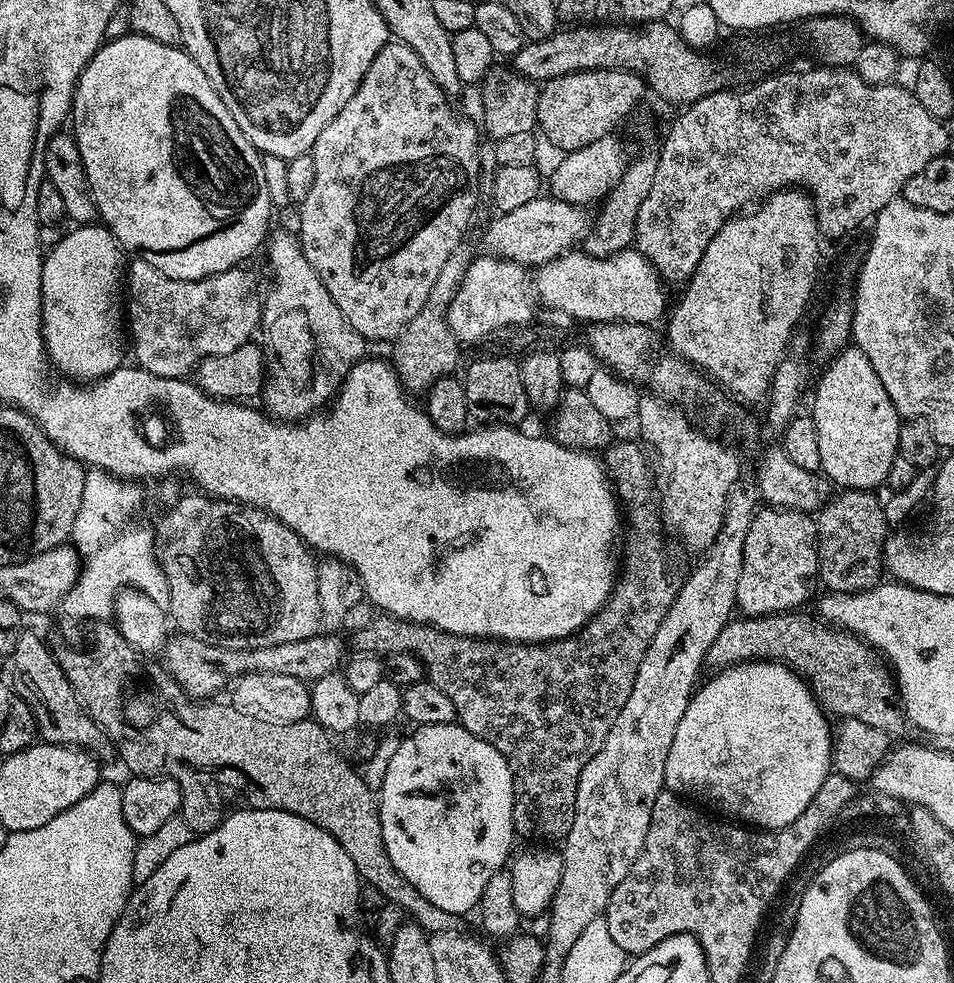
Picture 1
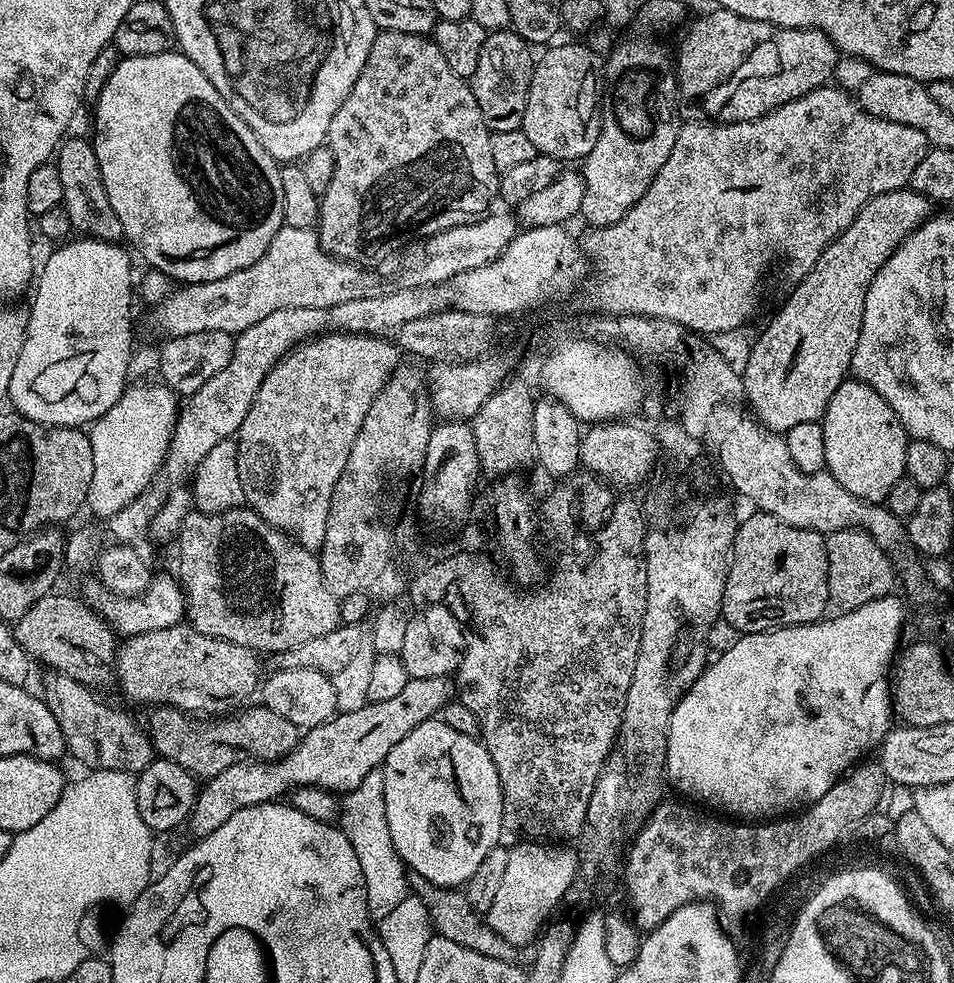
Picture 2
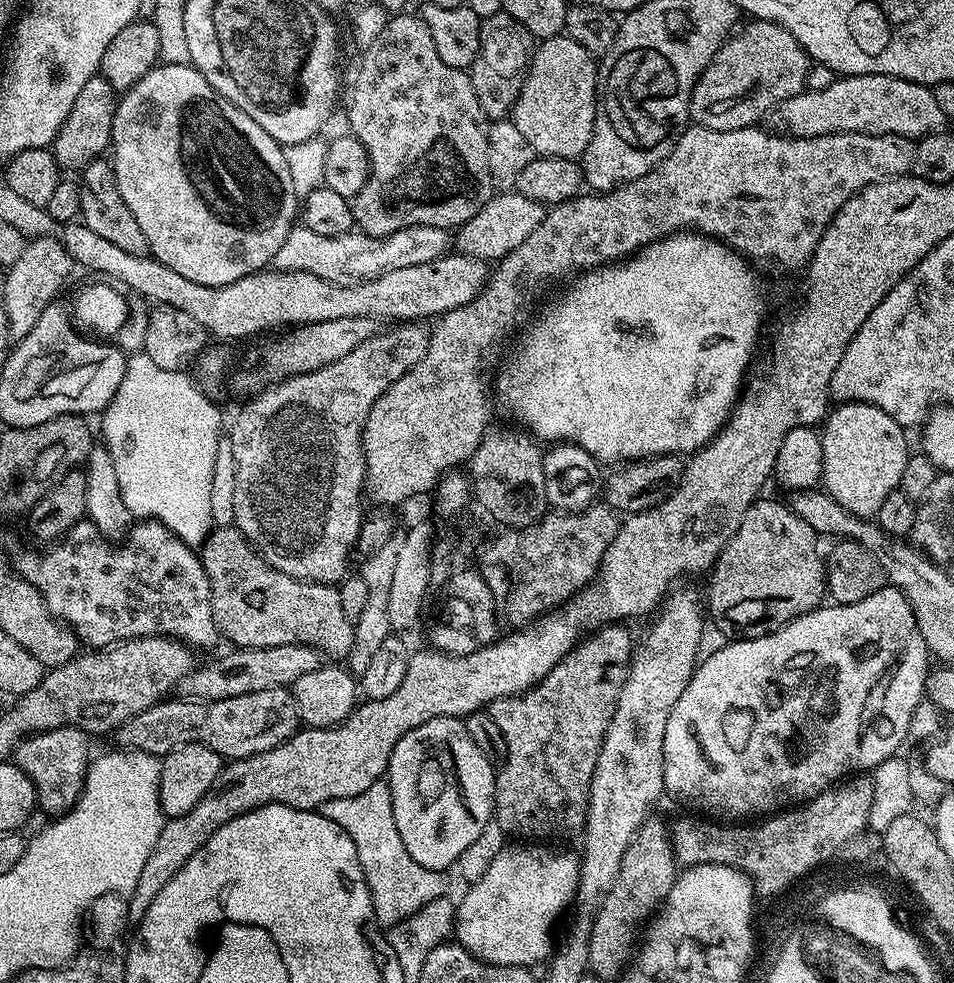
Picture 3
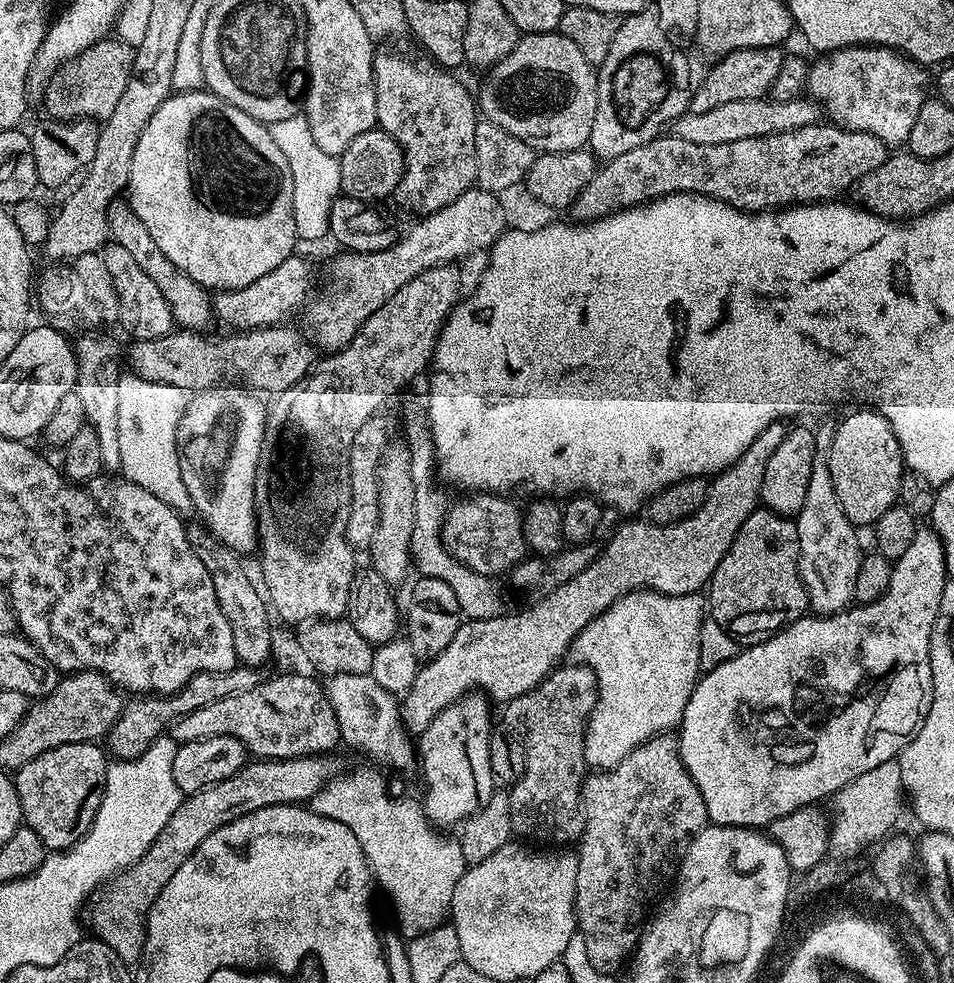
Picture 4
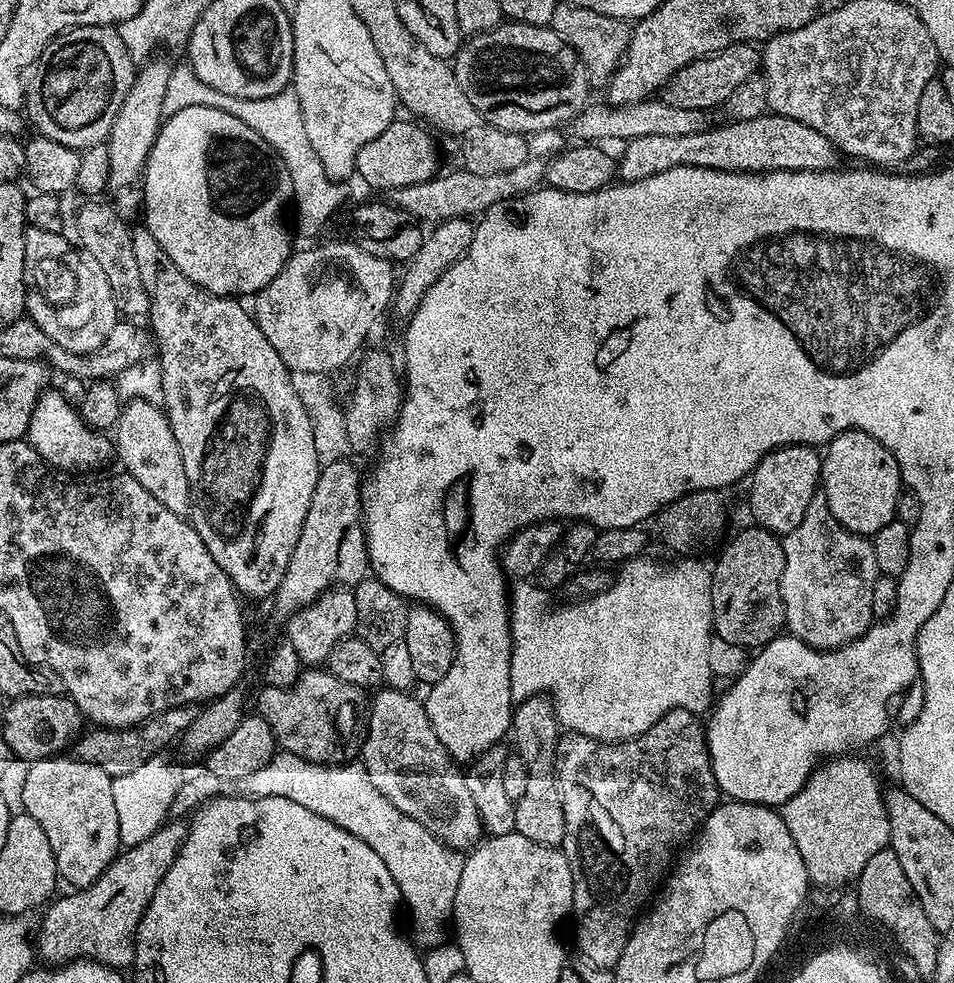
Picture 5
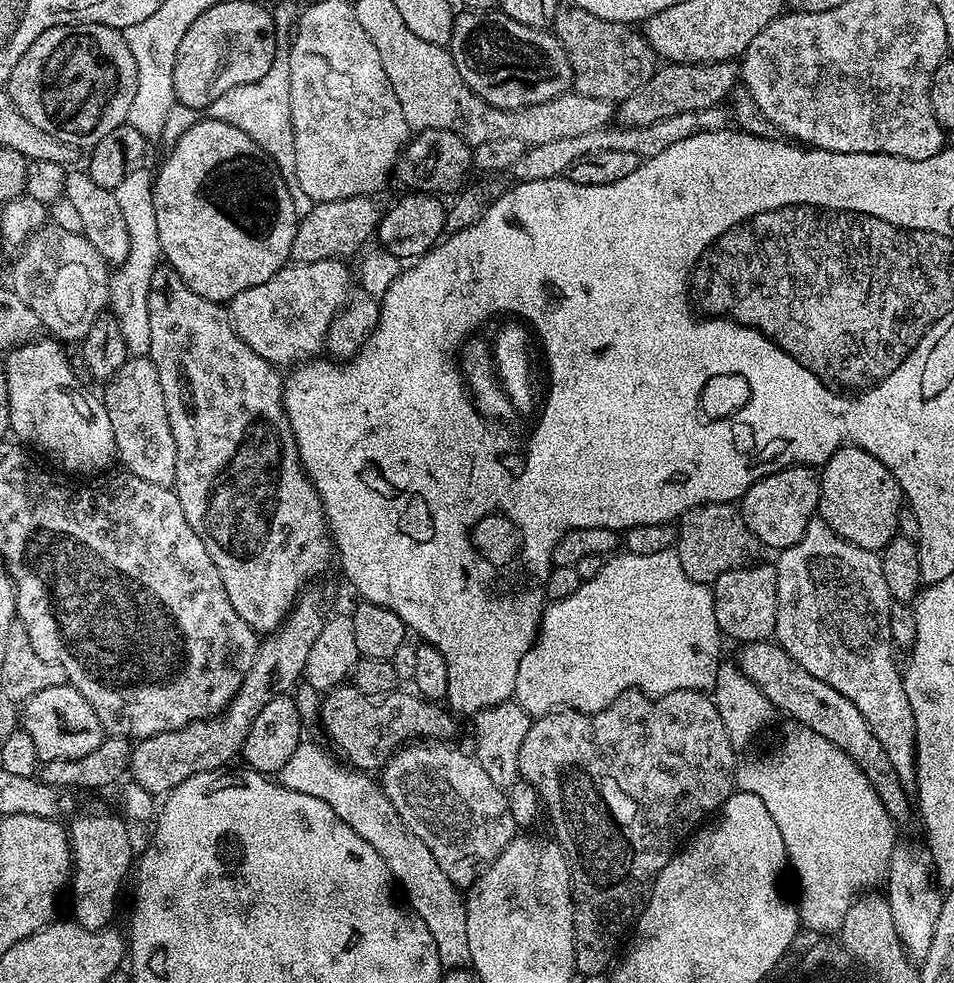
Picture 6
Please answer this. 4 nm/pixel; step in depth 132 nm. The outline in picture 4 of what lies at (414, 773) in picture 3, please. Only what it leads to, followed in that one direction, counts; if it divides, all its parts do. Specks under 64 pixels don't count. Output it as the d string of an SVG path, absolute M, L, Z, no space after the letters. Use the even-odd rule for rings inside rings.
M469 694L446 706L418 736L418 772L424 775L422 809L433 825L459 825L467 816L473 816L480 805L491 798L494 777L490 770L490 734L494 727L489 701L480 694Z

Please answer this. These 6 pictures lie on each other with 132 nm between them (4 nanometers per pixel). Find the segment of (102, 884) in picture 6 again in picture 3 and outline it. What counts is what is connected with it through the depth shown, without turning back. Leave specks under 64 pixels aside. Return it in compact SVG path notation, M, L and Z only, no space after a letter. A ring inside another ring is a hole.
M59 728L25 736L16 747L14 763L34 782L36 802L41 813L49 812L52 818L62 816L80 801L90 763L88 740L89 733L80 728Z

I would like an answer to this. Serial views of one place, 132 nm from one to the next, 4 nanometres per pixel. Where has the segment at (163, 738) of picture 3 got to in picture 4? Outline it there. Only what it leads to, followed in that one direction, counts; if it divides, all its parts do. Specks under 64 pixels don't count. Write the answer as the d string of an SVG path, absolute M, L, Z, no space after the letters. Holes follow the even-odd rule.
M292 672L289 676L276 676L273 680L261 679L260 684L254 686L254 690L218 698L218 702L210 702L210 706L202 706L202 710L194 710L194 714L186 714L178 718L178 722L172 724L170 735L177 745L215 736L238 738L238 742L242 742L253 757L270 760L289 760L299 756L331 753L332 747L341 743L338 718L334 714L334 706L328 700L325 685L315 675L312 676Z

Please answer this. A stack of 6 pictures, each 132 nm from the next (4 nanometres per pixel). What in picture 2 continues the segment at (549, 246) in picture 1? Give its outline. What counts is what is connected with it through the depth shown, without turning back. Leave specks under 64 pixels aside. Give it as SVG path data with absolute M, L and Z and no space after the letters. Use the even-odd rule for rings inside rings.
M485 214L480 219L454 226L450 230L442 230L433 236L426 236L422 240L413 240L395 257L396 269L389 276L380 277L376 272L368 272L367 267L353 264L350 260L340 260L336 256L324 251L320 244L319 235L312 228L280 228L278 234L274 234L274 242L246 270L238 270L234 274L226 274L226 278L218 278L214 282L205 284L186 284L179 287L175 294L170 294L155 305L156 328L165 332L165 337L189 336L194 332L230 332L239 334L254 322L262 322L266 314L274 314L274 310L286 310L287 308L329 308L338 306L338 302L350 302L354 298L374 298L387 290L397 292L407 288L431 288L436 284L447 285L453 277L462 274L466 270L474 270L478 266L486 266L494 258L501 256L506 246L518 235L518 224L515 219L508 216L492 216Z

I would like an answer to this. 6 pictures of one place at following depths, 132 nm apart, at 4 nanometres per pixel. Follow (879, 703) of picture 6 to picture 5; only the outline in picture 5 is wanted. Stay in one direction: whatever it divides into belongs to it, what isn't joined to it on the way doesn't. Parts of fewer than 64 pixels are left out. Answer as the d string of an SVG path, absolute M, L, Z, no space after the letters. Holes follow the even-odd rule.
M818 490L814 494L814 498L810 498L810 506L806 506L806 515L802 518L802 522L798 522L798 526L794 526L794 530L790 530L788 535L783 537L782 543L784 545L784 557L786 558L786 566L782 570L782 602L784 603L784 622L787 631L791 635L797 636L797 638L802 642L806 642L812 648L827 650L829 648L841 648L843 644L854 642L867 628L872 627L874 623L872 615L874 582L878 575L872 541L871 539L854 534L840 525L838 518L834 518L834 514L830 514L830 506L826 502L823 491Z

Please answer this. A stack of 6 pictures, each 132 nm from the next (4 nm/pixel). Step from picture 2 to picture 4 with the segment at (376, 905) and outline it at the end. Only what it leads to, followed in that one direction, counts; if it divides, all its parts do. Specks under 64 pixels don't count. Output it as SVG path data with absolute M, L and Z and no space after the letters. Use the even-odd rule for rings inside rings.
M372 768L345 771L329 781L312 796L310 807L314 814L342 822L358 838L375 883L379 887L381 884L392 899L404 938L426 934L426 930L434 930L449 919L454 886L458 886L458 878L462 878L466 867L462 846L459 839L435 836L421 805L391 796L387 782Z

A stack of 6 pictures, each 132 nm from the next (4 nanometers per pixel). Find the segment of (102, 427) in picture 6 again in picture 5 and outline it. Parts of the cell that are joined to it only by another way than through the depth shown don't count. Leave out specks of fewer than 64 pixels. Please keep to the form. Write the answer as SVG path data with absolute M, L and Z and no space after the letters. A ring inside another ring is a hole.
M58 390L41 392L28 423L26 439L45 464L64 474L91 473L88 472L91 468L102 467L114 456L113 441L88 425L79 411Z

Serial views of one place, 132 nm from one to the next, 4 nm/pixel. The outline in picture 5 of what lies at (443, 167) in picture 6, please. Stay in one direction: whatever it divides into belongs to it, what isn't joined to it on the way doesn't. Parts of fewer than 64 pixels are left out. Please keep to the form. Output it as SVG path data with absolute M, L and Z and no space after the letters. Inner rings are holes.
M393 120L390 126L386 126L386 130L382 130L382 134L378 134L378 138L366 142L358 152L355 175L361 176L370 187L381 190L401 188L414 182L426 182L437 175L439 168L436 167L440 164L440 156L432 141L433 133L427 127L408 120Z

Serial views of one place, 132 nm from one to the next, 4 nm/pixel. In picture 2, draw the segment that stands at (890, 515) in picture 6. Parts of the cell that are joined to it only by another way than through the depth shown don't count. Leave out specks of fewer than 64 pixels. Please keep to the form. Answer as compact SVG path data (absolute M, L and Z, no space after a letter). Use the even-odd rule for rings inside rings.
M845 378L834 390L834 398L830 398L828 408L824 411L824 437L826 438L826 468L831 472L850 494L854 494L863 500L869 500L871 504L879 504L887 501L890 494L890 486L904 477L906 466L906 450L910 439L908 432L902 426L902 422L890 410L886 398L878 394L870 386L866 386L861 380Z

